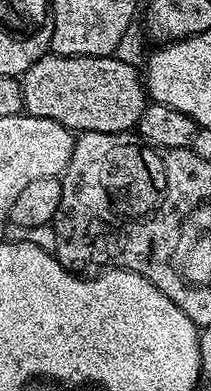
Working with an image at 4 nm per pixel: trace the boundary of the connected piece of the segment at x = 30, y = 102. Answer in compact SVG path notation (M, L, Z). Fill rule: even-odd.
M46 54L22 77L24 112L50 118L73 133L127 132L135 129L146 107L142 72L111 56L54 56Z

